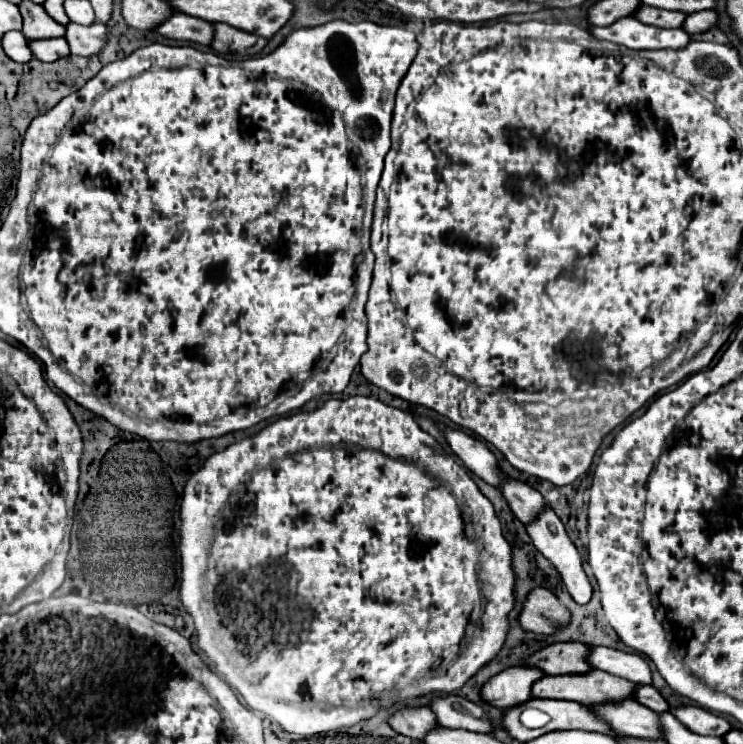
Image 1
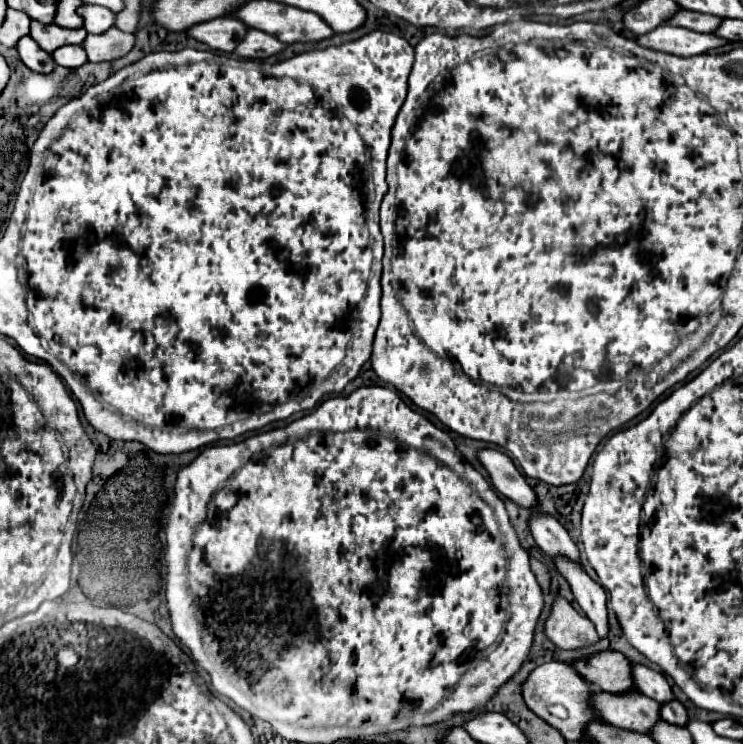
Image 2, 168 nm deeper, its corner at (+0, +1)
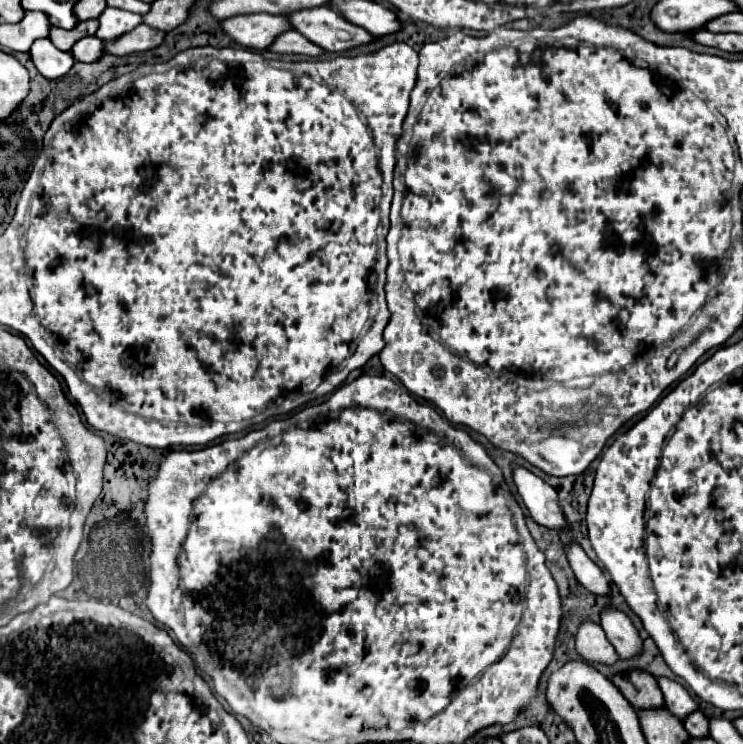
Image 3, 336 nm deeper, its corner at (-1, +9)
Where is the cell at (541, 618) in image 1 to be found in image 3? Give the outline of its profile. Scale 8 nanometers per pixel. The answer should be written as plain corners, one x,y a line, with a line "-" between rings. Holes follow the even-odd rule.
583,622
579,626
577,636
575,636
575,644
577,644
577,652
587,662
597,662
597,664
613,666
619,660
615,648
607,640
607,636
605,636
605,632
603,632
603,628
599,624

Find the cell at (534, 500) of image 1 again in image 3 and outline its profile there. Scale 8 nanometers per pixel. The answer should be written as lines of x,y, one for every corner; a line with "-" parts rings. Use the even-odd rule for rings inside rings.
573,542
567,548
567,558
569,564
577,576
577,580
595,596
605,596
611,598
611,588
609,588
609,580
605,578
605,574
601,572
601,568
589,560
589,556
583,552
583,548

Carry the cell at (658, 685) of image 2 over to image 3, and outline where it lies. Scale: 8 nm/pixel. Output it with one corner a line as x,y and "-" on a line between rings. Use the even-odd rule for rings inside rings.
657,678
657,682
665,696
665,708
669,712
673,712
673,716
679,718
681,722
699,708
697,702
689,696
689,692
679,682
673,682
669,678

